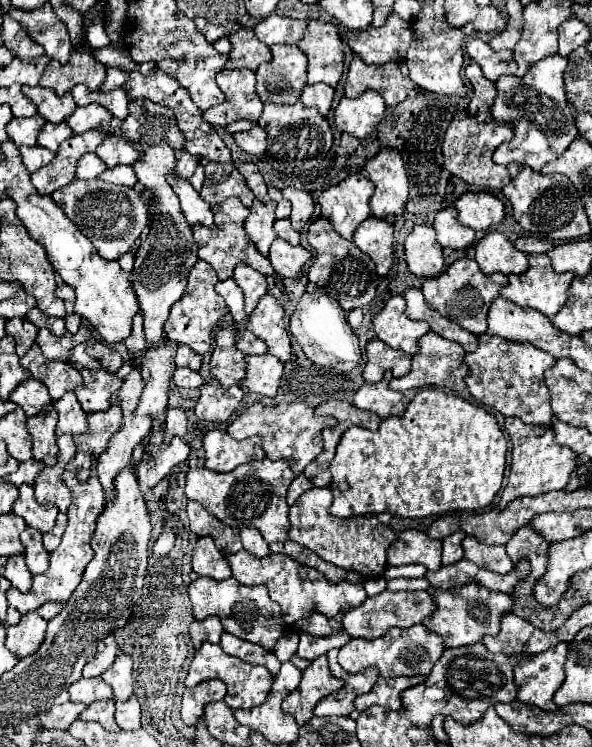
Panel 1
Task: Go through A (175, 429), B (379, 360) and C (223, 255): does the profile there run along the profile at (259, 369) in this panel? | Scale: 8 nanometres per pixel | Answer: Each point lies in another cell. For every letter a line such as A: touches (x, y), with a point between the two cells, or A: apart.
A: apart
B: apart
C: apart

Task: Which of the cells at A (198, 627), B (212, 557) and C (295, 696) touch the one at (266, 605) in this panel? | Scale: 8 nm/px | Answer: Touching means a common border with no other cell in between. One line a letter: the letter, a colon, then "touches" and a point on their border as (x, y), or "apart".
A: touches (212, 616)
B: touches (215, 578)
C: apart

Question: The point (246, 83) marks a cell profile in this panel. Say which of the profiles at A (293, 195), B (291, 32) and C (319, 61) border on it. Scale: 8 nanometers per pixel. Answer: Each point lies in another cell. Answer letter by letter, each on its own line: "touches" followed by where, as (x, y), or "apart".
A: apart
B: apart
C: apart

